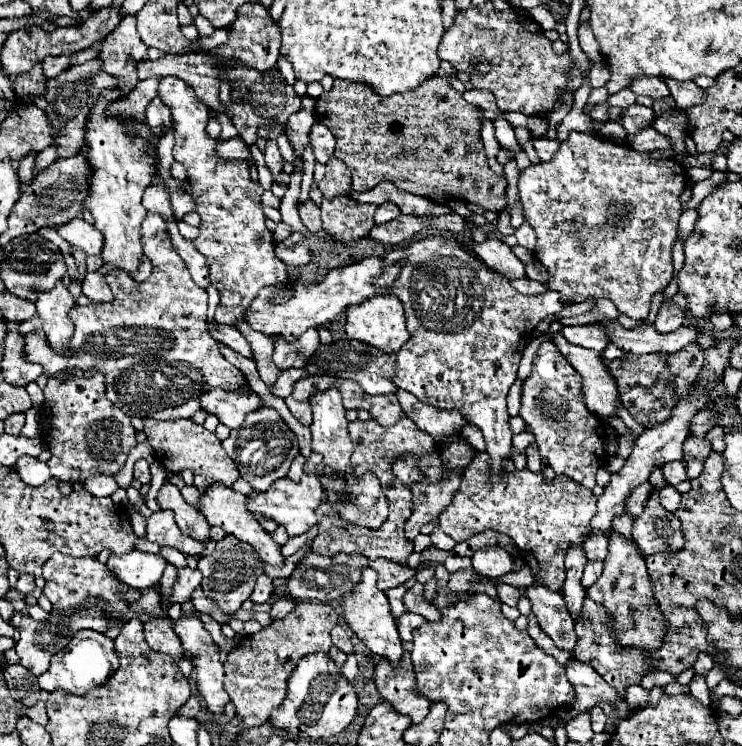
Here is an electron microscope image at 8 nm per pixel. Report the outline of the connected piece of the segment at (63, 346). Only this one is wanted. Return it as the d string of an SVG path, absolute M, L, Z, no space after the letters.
M58 281L50 291L38 291L36 315L20 323L20 331L30 333L34 329L44 329L44 333L48 335L48 343L54 351L72 355L68 347L74 333L74 323L68 317L72 307L74 307L74 297L64 287L64 283Z

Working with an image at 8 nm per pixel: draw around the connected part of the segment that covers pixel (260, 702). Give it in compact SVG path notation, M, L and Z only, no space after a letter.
M300 601L296 603L296 609L284 619L272 621L262 631L242 637L242 641L236 645L236 651L228 653L224 663L224 687L230 695L230 701L236 705L236 715L242 721L242 729L262 725L272 709L280 707L286 695L288 677L298 661L308 653L330 649L330 629L336 625L336 621L338 615L330 605Z

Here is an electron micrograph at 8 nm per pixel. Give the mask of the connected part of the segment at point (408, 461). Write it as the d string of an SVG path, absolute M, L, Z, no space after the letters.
M412 455L404 457L402 461L396 461L396 463L392 465L392 469L394 469L394 475L396 475L402 483L406 483L406 485L418 483L418 481L424 479L424 475L422 475L420 469L416 467L416 461L414 461Z

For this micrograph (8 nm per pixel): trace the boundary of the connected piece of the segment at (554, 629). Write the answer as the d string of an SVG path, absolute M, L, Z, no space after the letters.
M532 585L526 589L526 597L532 603L532 613L536 615L540 629L552 637L560 649L572 651L576 645L574 621L566 611L562 595L544 585Z

